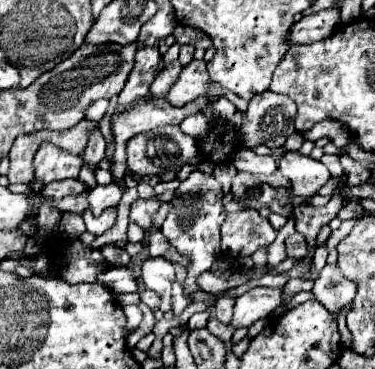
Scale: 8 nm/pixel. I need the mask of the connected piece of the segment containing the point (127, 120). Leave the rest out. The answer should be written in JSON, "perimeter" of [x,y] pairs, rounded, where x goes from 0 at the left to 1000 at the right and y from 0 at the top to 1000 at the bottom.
{"perimeter":[[[555,263],[517,268],[512,279],[496,279],[491,290],[464,290],[443,279],[437,268],[427,274],[379,274],[352,295],[336,295],[331,306],[299,312],[299,355],[309,366],[309,409],[304,409],[304,453],[299,474],[320,491],[331,485],[336,463],[336,388],[384,355],[405,355],[432,339],[480,339],[501,312],[517,312],[539,301],[555,285]]]}

